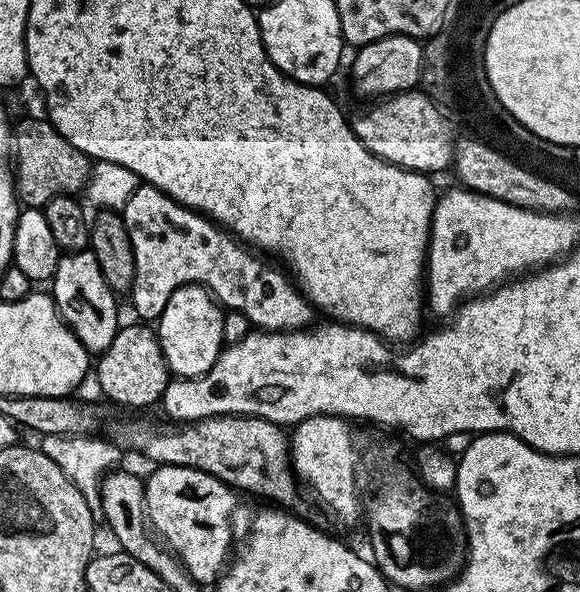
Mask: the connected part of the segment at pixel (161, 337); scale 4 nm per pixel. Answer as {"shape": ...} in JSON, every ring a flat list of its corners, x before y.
{"shape":[[182,285,172,292,166,303,164,312,156,320,156,333,161,351,164,352,165,362,171,373,179,378,199,378,211,370,224,349,224,316,223,307,214,301,213,294,206,287,200,285]]}

